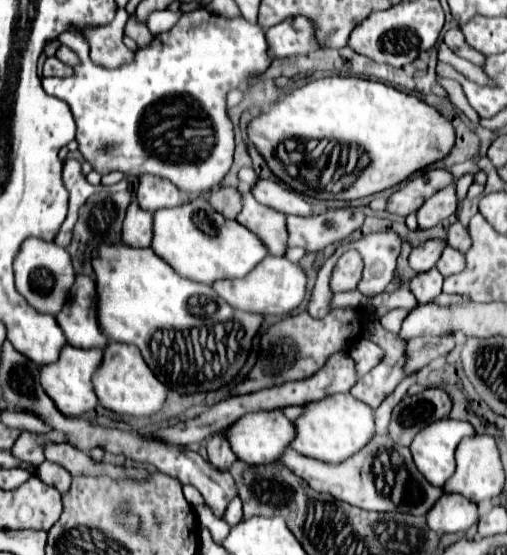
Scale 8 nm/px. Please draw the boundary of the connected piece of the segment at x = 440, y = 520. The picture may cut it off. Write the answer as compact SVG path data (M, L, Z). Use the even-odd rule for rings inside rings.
M443 493L443 497L427 513L429 527L439 535L467 531L477 521L479 521L477 505L469 499L465 499L463 495Z

